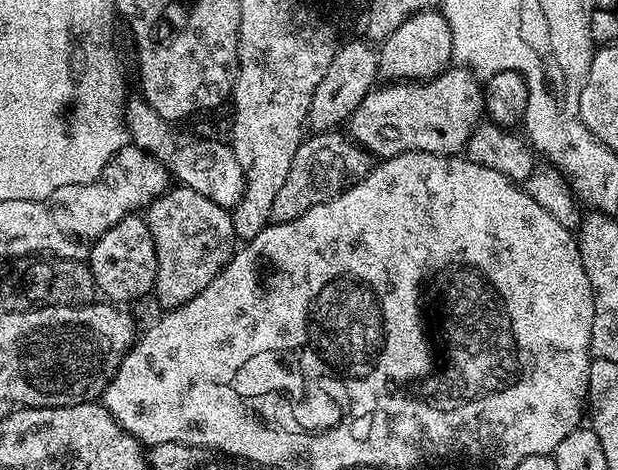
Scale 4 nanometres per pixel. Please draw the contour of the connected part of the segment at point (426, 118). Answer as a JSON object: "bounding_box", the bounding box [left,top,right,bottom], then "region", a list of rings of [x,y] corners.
{"bounding_box":[346,65,484,160],"region":[[[456,65],[445,69],[432,79],[423,81],[392,81],[377,86],[364,98],[362,105],[354,109],[346,124],[346,131],[369,155],[377,160],[392,159],[407,151],[425,151],[435,155],[456,155],[468,146],[468,138],[480,126],[484,115],[484,93],[477,76]]]}

